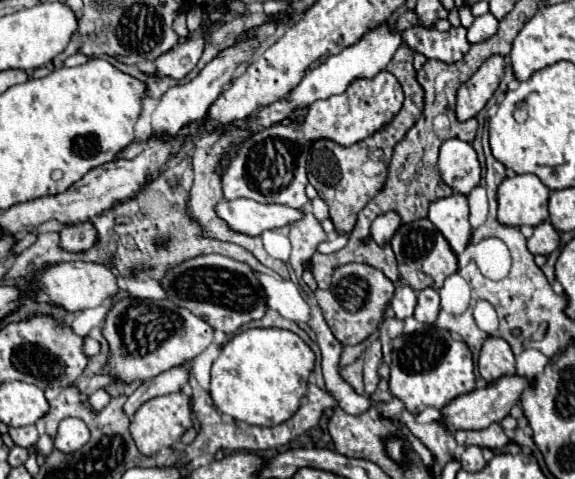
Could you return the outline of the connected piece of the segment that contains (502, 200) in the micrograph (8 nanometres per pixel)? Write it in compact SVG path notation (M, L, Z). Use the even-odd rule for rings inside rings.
M536 175L506 177L498 187L498 221L510 227L544 223L550 189Z

